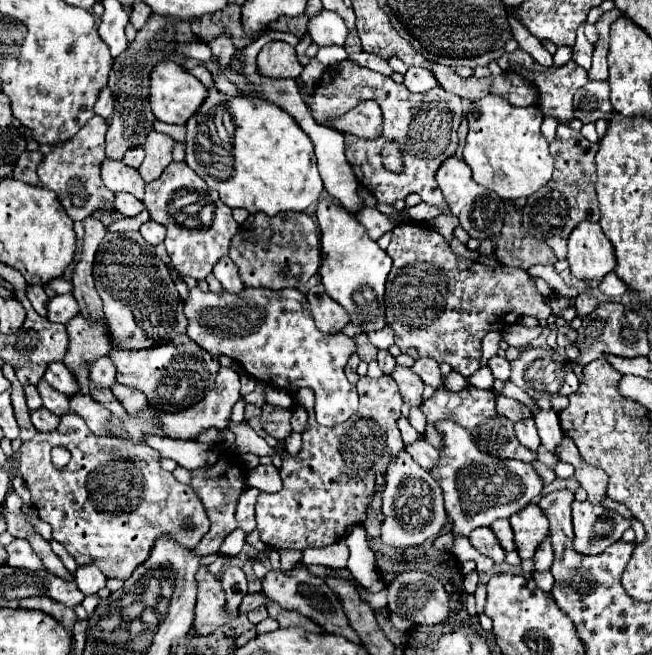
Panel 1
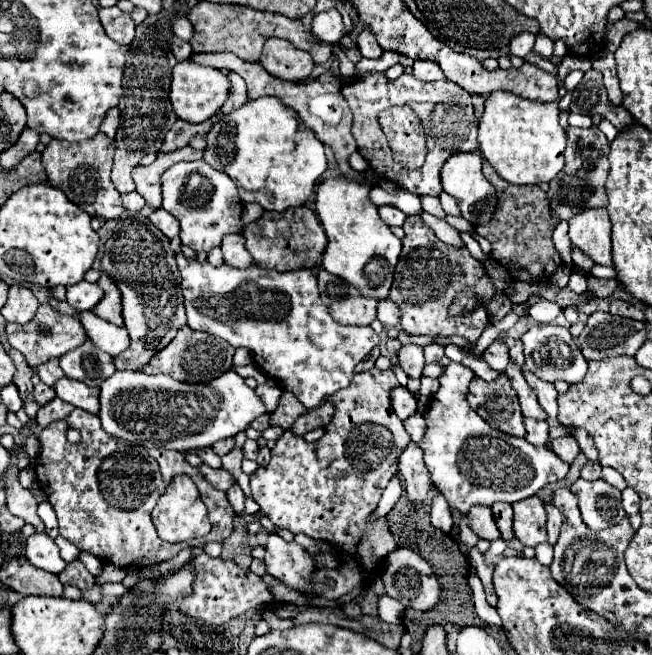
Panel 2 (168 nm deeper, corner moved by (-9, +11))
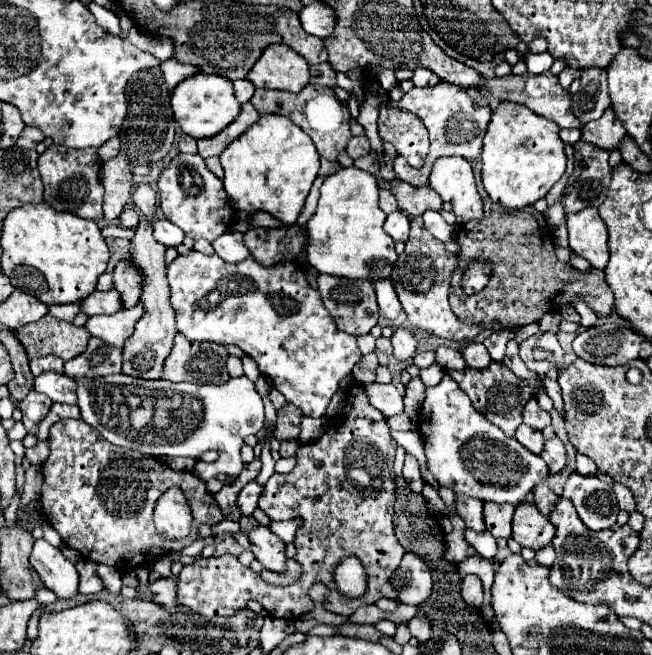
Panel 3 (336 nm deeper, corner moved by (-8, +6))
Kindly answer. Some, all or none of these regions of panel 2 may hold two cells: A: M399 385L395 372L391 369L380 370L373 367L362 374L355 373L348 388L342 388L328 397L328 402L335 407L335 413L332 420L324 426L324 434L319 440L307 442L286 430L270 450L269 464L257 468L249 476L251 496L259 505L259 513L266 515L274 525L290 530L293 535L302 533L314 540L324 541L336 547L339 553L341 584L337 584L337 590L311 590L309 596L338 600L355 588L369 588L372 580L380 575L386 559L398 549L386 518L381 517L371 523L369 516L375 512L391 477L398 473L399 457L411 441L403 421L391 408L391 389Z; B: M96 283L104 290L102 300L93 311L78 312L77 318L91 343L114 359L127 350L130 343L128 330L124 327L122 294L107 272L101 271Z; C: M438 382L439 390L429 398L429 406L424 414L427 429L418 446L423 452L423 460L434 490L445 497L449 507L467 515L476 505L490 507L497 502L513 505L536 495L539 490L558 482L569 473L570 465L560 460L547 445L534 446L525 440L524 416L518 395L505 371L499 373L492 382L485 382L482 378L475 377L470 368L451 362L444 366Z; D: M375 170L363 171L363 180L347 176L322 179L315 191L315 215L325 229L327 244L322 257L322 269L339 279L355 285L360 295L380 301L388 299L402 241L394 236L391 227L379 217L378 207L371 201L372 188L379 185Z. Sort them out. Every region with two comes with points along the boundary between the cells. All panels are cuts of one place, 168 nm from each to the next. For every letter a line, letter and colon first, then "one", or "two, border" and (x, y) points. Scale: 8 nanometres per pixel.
A: one
B: two, border (93, 310), (108, 321), (116, 325), (123, 325)
C: two, border (474, 376), (466, 393), (470, 407), (500, 431), (523, 437)
D: one

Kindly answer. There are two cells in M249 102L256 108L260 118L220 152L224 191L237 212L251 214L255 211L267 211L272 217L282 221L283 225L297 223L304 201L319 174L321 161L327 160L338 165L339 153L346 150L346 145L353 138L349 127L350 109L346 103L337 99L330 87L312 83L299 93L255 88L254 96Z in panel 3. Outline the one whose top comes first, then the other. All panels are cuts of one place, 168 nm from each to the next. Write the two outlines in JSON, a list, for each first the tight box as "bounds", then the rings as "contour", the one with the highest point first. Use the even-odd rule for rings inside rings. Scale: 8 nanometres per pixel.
[{"bounds":[249,83,353,165],"contour":[[[309,83],[299,93],[289,93],[282,90],[255,88],[254,96],[249,102],[260,115],[276,113],[287,117],[302,128],[310,136],[322,160],[334,162],[337,165],[338,155],[346,150],[346,145],[353,138],[350,127],[350,109],[348,105],[339,101],[330,87]]]},{"bounds":[219,113,322,225],"contour":[[[276,113],[260,115],[242,136],[225,145],[219,159],[224,191],[237,212],[267,211],[283,225],[297,223],[322,161],[310,136]]]}]

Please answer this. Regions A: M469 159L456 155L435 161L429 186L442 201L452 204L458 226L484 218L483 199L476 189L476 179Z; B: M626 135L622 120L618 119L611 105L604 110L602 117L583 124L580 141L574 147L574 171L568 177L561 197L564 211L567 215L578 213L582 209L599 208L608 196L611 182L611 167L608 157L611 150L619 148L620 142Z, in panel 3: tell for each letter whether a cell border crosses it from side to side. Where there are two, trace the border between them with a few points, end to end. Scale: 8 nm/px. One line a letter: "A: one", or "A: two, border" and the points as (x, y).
A: one
B: two, border (580, 138), (604, 148), (607, 152)

